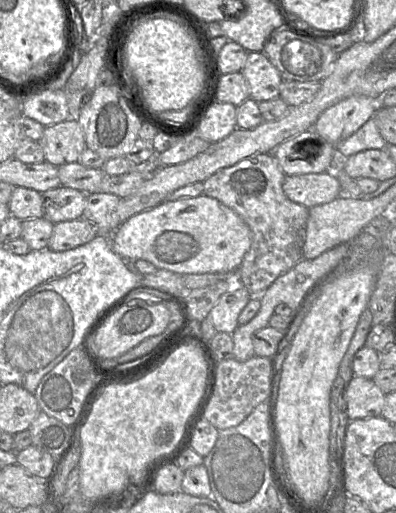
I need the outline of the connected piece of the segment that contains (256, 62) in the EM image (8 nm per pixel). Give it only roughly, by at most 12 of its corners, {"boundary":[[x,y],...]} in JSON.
{"boundary":[[263,52],[241,73],[257,103],[280,96],[283,80]]}

